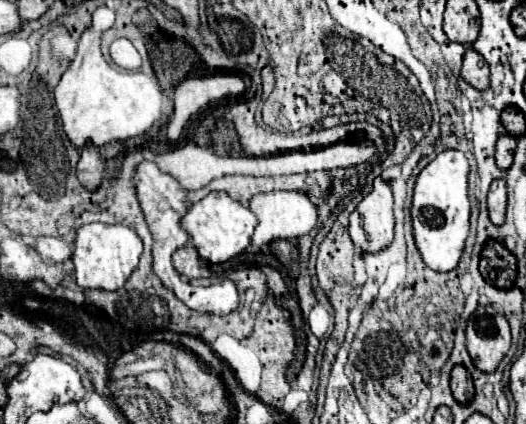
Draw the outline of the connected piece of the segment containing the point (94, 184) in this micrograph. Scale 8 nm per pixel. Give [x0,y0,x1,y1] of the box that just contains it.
[77,144,105,192]

